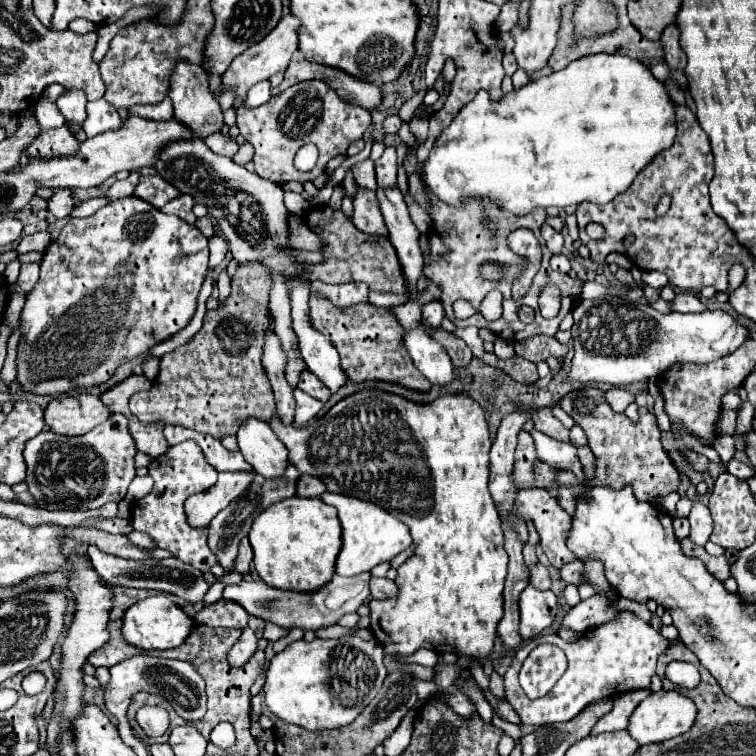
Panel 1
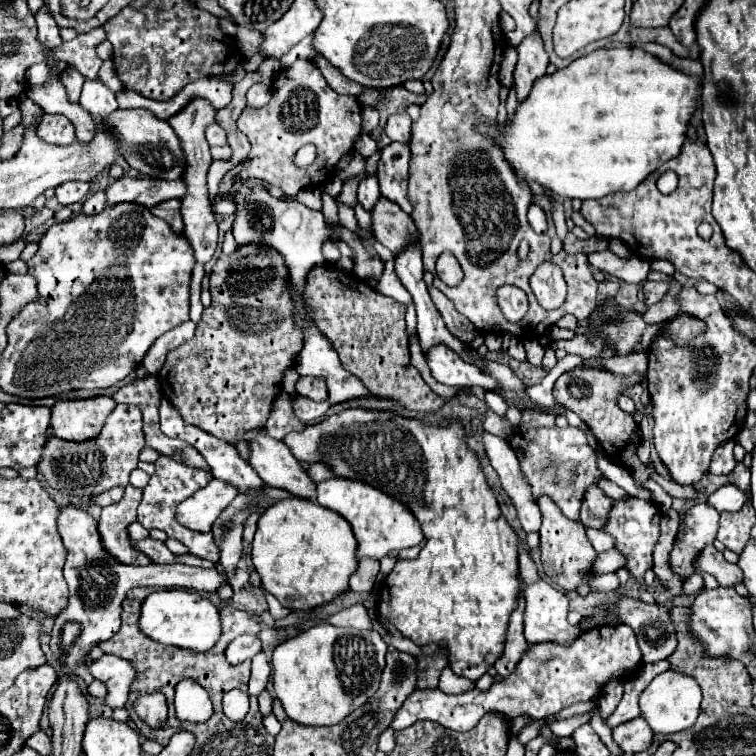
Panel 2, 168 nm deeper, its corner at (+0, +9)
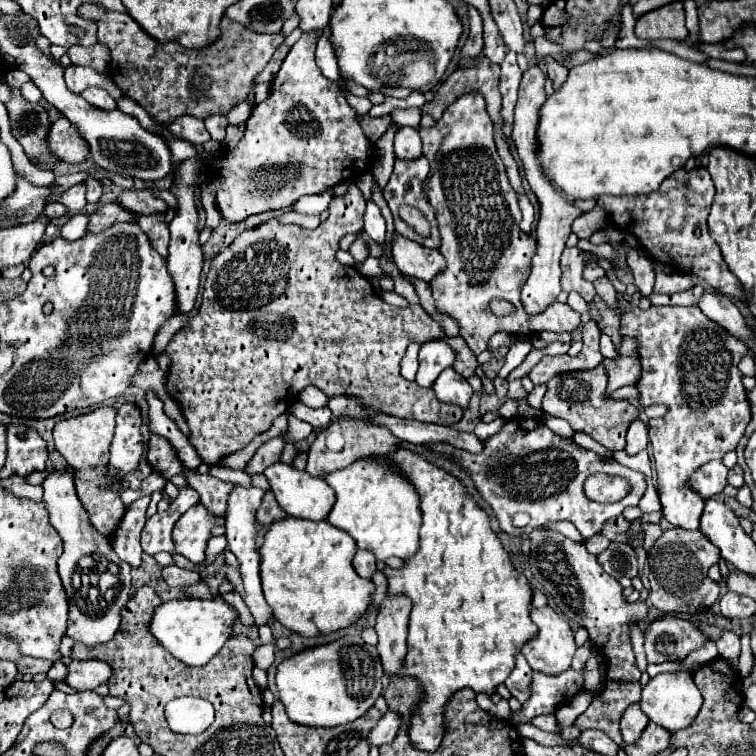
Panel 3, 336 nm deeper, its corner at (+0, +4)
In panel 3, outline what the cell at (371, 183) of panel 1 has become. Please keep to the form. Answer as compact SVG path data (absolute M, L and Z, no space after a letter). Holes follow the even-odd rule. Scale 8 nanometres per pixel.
M373 201L367 203L365 227L363 227L363 231L365 231L373 241L377 241L379 245L385 243L385 219L383 219L379 207L377 207Z

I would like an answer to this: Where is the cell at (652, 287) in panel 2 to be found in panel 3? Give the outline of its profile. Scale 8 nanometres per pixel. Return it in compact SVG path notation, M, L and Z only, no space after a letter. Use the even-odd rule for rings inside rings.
M663 271L657 273L657 283L655 283L655 293L681 293L693 289L693 279L685 273L673 273L667 275Z

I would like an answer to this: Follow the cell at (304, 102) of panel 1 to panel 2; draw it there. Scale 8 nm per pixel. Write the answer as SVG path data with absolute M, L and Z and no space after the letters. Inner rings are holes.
M297 60L291 68L281 70L277 80L273 82L271 92L273 92L273 96L271 96L267 106L263 106L259 110L245 108L241 112L241 116L237 118L237 128L243 134L247 134L249 142L251 142L251 152L249 152L251 166L247 168L247 172L241 172L239 176L261 178L273 186L279 186L287 196L295 198L295 194L299 190L303 190L307 186L323 184L325 180L329 180L333 176L335 164L341 160L343 154L349 152L355 138L361 134L361 106L359 106L355 96L341 96L335 90L331 90L329 84L325 82L325 78L321 76L319 68L309 60ZM305 144L317 146L317 160L307 168L295 168L293 156Z

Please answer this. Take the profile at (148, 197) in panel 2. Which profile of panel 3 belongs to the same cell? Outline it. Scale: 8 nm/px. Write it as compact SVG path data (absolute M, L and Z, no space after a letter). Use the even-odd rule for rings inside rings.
M105 203L89 217L87 233L101 233L105 231L105 227L113 227L115 223L125 223L129 219L133 219L129 211L125 211L117 203Z

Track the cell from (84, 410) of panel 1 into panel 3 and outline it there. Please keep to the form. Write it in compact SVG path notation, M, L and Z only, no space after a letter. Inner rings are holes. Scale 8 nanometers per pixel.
M101 407L101 409L95 409L93 413L59 421L53 429L55 447L75 473L77 497L81 499L81 505L89 513L91 525L107 539L113 537L113 527L117 527L117 519L121 519L127 507L121 501L117 491L107 489L115 483L105 483L105 467L109 465L109 445L115 429L115 413L117 411L113 407Z

